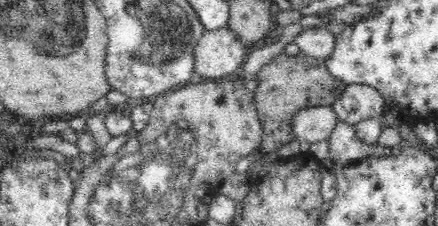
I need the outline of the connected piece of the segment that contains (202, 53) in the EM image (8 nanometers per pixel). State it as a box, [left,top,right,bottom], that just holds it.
[193,26,249,80]

